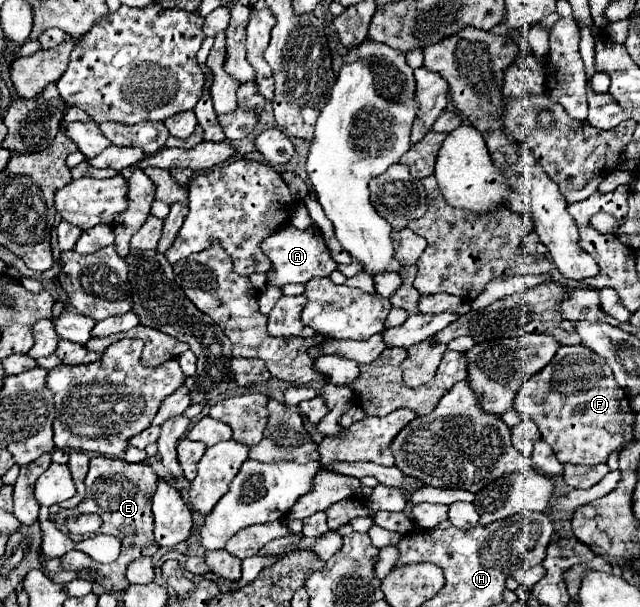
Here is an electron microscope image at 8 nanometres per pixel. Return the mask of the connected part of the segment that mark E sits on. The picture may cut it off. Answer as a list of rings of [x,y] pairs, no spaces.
[[[95,455],[89,461],[89,473],[85,477],[87,493],[85,501],[77,509],[67,509],[61,511],[55,525],[65,533],[65,521],[71,517],[79,517],[85,513],[95,513],[103,519],[101,525],[105,525],[107,533],[117,535],[121,539],[121,555],[109,563],[97,563],[89,555],[81,551],[69,551],[61,557],[63,569],[71,571],[93,571],[97,575],[97,583],[107,589],[107,591],[123,591],[129,587],[129,581],[125,579],[127,565],[139,557],[145,555],[155,555],[159,547],[153,541],[153,515],[151,515],[151,497],[157,487],[157,475],[147,463],[127,463],[123,459],[113,459],[113,457],[101,457]]]

